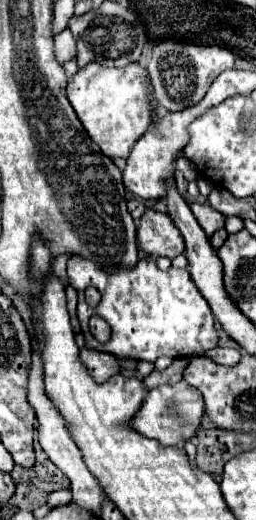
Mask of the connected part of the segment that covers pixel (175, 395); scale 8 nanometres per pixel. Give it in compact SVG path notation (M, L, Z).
M180 381L174 385L158 385L158 387L150 389L144 397L144 403L136 411L130 427L134 431L140 431L144 437L152 437L152 439L160 441L160 445L164 445L164 447L174 445L174 447L182 449L184 443L190 441L198 433L202 417L204 417L204 401L202 401L200 391L196 387L190 387L188 383Z

